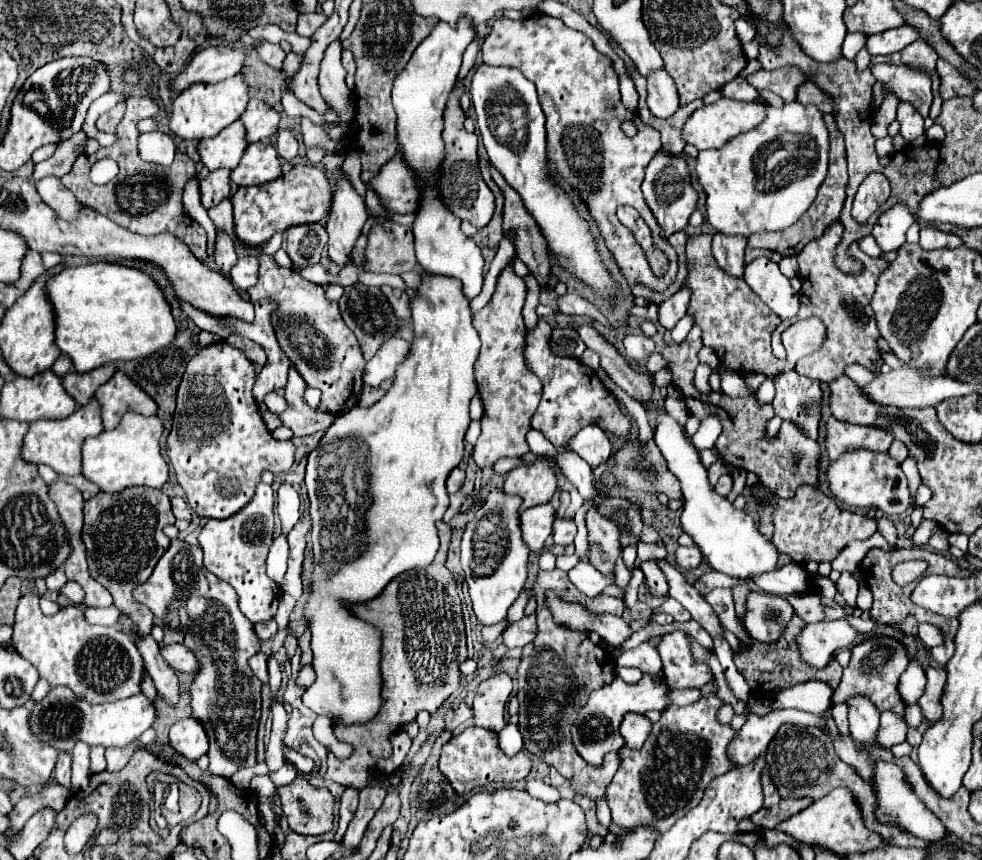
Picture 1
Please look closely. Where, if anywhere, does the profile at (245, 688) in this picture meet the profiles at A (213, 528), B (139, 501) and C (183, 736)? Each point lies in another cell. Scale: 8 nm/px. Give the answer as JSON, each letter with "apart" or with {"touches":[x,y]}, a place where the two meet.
{"A":{"touches":[227,584]},"B":{"touches":[145,581]},"C":{"touches":[208,745]}}

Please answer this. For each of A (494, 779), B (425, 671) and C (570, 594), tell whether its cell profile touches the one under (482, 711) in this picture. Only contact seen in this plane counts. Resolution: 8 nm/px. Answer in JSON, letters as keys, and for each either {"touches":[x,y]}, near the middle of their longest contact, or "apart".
{"A":{"touches":[487,728]},"B":"apart","C":{"touches":[514,686]}}

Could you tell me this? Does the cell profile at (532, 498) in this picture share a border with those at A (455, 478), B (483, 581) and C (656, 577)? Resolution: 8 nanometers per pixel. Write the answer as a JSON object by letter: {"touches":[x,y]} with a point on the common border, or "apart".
{"A":"apart","B":{"touches":[514,494]},"C":"apart"}

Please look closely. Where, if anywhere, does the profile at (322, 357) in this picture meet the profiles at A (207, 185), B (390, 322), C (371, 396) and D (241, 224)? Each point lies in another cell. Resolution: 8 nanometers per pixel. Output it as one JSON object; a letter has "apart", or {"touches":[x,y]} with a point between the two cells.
{"A":{"touches":[217,203]},"B":{"touches":[352,331]},"C":{"touches":[359,395]},"D":{"touches":[234,230]}}

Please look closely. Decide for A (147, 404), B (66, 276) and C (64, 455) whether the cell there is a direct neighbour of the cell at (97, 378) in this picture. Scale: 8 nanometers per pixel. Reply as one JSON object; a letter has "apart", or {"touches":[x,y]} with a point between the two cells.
{"A":{"touches":[105,382]},"B":{"touches":[94,368]},"C":{"touches":[87,403]}}

